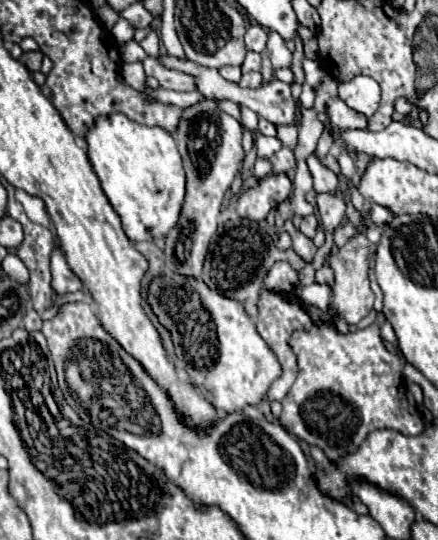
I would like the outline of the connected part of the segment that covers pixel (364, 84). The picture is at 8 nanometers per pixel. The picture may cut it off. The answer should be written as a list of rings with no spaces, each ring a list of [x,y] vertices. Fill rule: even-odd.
[[[358,75],[346,83],[338,83],[338,97],[354,111],[372,117],[380,103],[380,85],[372,77]]]

